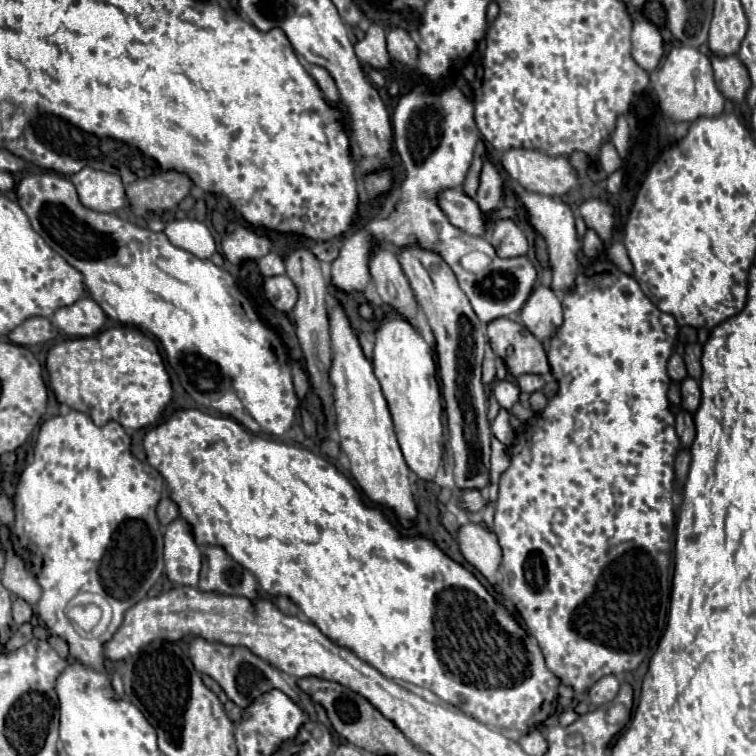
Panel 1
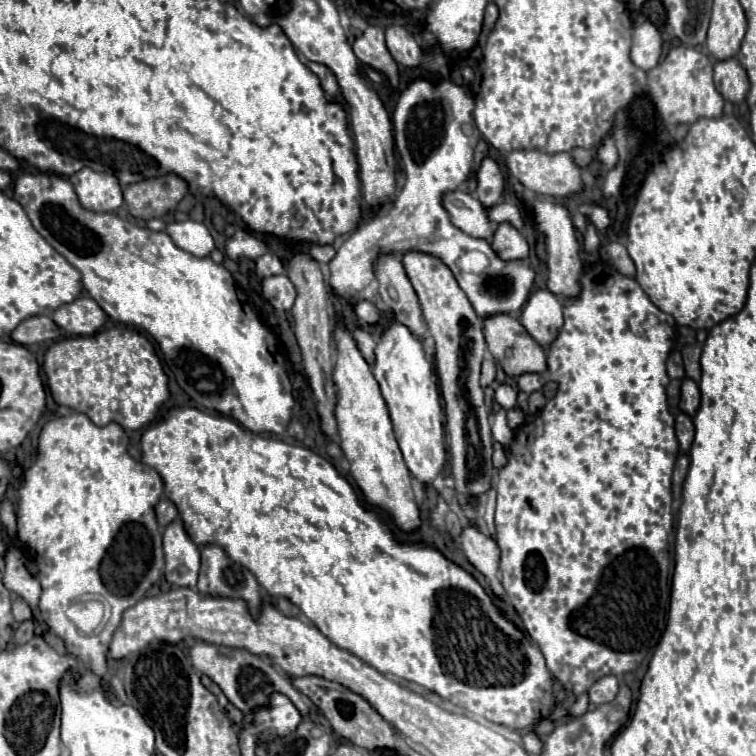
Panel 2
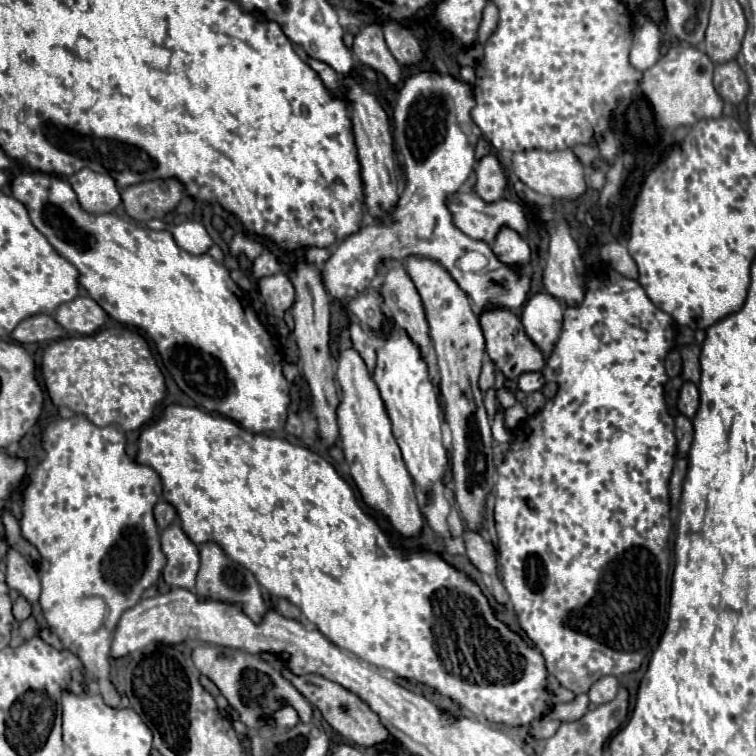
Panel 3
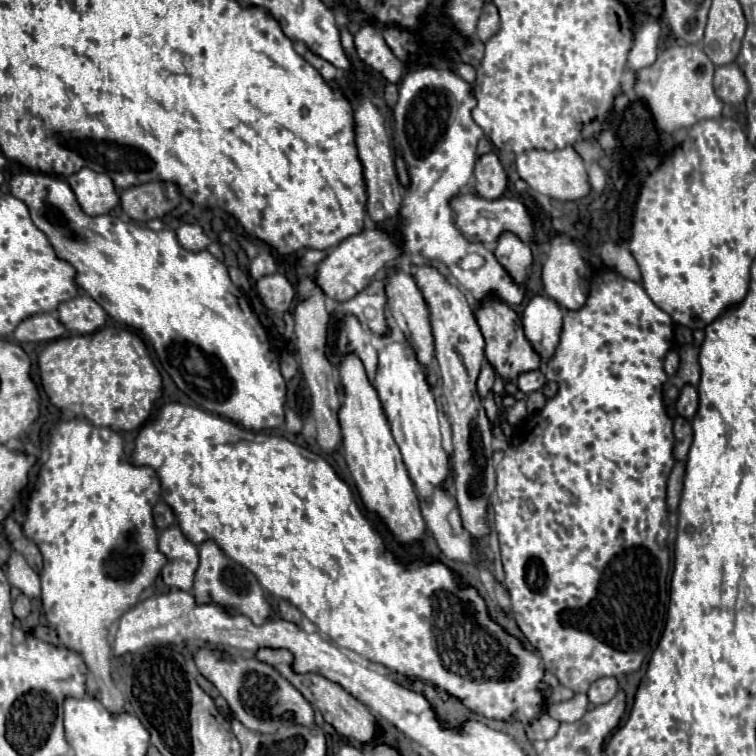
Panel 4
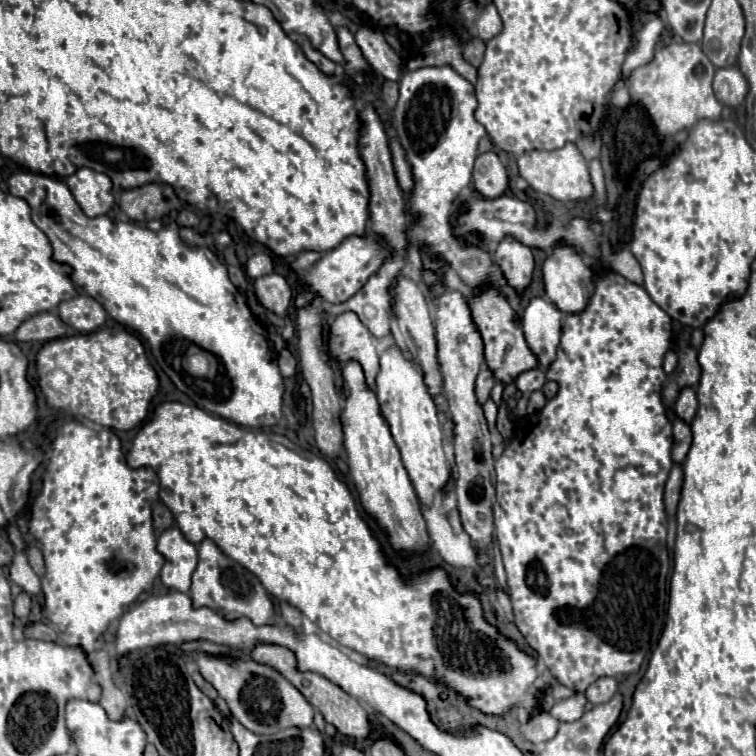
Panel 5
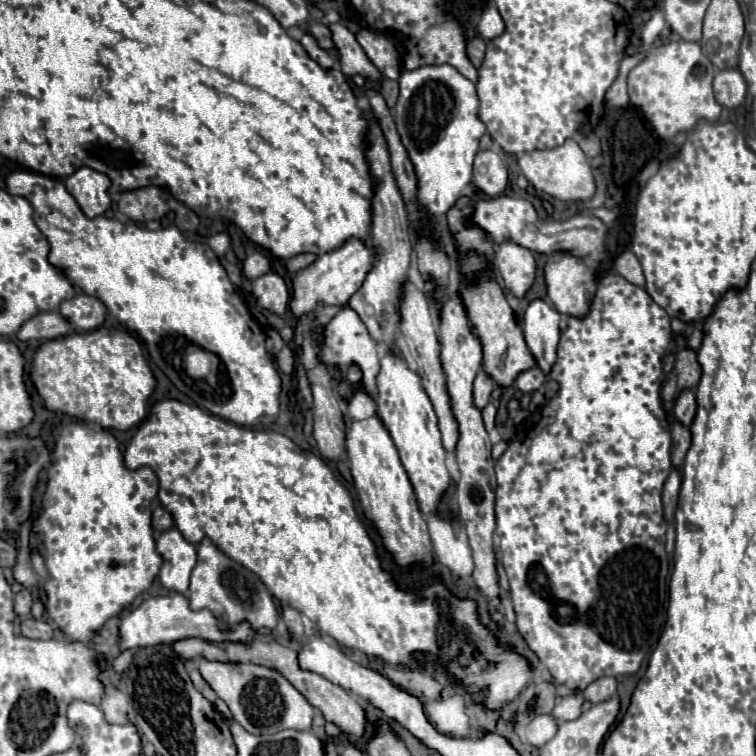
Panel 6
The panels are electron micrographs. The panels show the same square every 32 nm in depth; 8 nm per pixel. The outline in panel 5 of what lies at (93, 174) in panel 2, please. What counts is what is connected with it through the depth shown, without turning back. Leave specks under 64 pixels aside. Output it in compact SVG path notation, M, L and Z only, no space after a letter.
M80 168L72 176L66 178L70 192L74 194L76 202L84 210L86 216L102 216L114 206L112 194L112 180L100 172L92 172L90 168Z

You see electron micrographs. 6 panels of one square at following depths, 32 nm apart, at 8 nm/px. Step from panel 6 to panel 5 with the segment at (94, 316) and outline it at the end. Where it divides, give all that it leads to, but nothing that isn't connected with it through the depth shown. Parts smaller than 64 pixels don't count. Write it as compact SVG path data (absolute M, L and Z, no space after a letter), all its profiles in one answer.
M86 294L66 300L58 306L58 316L78 332L94 332L106 320L106 310Z

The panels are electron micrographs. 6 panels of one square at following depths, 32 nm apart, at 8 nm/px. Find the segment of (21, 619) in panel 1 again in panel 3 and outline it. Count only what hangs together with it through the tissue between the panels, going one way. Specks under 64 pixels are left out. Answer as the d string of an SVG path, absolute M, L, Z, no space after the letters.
M18 596L16 602L14 602L14 618L16 618L18 622L22 622L22 620L26 620L26 618L30 616L30 612L32 612L32 608L30 608L30 604L26 602L26 598Z

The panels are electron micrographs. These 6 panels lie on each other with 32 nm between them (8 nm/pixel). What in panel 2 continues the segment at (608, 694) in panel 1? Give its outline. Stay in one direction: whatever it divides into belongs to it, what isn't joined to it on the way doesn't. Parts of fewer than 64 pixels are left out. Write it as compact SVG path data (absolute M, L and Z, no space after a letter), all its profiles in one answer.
M604 676L600 678L590 690L588 690L588 696L590 696L590 702L600 706L600 704L606 704L606 702L612 702L618 694L618 680L616 676Z

